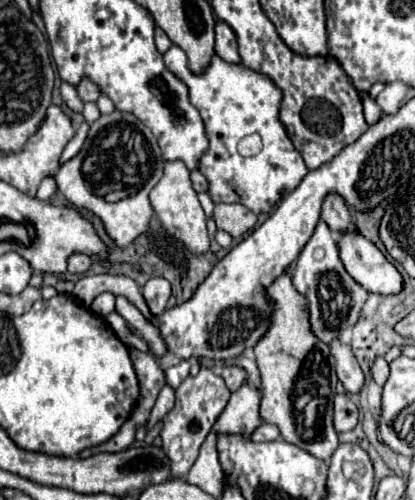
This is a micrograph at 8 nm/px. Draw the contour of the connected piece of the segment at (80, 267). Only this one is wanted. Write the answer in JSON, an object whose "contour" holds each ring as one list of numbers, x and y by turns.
{"contour":[[74,254,68,258,68,272,70,274,86,274,92,266,92,260,84,254]]}

